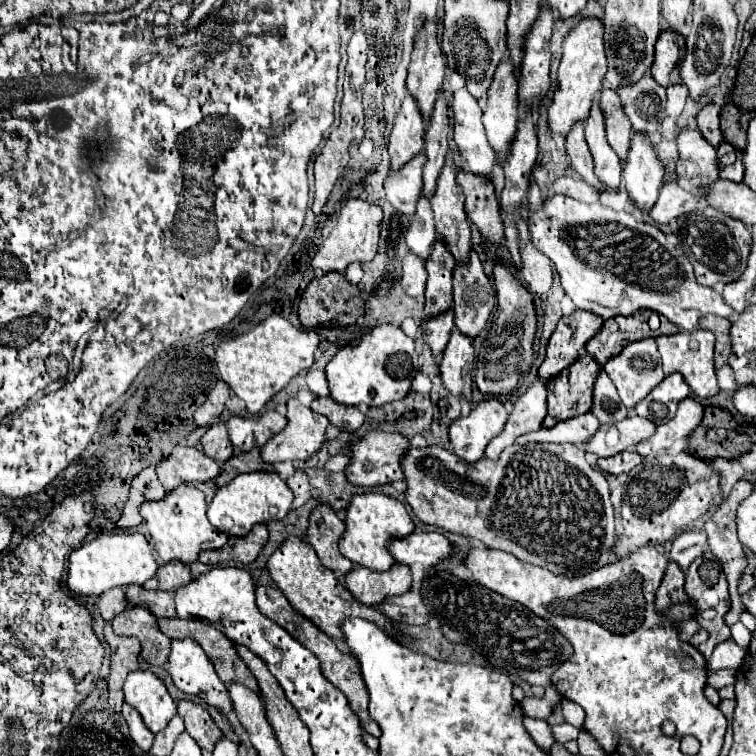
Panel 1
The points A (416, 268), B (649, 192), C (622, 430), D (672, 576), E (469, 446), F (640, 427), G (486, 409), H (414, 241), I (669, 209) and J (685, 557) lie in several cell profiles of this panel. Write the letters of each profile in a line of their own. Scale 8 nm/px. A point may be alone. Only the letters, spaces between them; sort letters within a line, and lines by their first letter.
A
B
C F
D
E G
H
I
J

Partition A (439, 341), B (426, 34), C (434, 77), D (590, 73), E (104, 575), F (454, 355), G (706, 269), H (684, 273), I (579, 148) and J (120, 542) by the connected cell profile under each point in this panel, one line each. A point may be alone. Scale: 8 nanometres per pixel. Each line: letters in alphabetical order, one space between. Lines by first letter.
A
B C
D
E J
F
G
H
I

